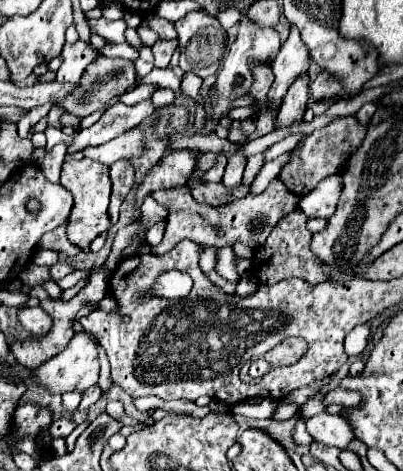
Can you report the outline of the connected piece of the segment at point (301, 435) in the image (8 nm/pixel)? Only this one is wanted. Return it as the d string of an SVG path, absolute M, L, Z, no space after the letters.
M301 419L297 425L295 425L295 429L293 429L293 439L299 443L299 445L311 445L313 443L313 439L309 437L309 433L305 431L305 419Z

